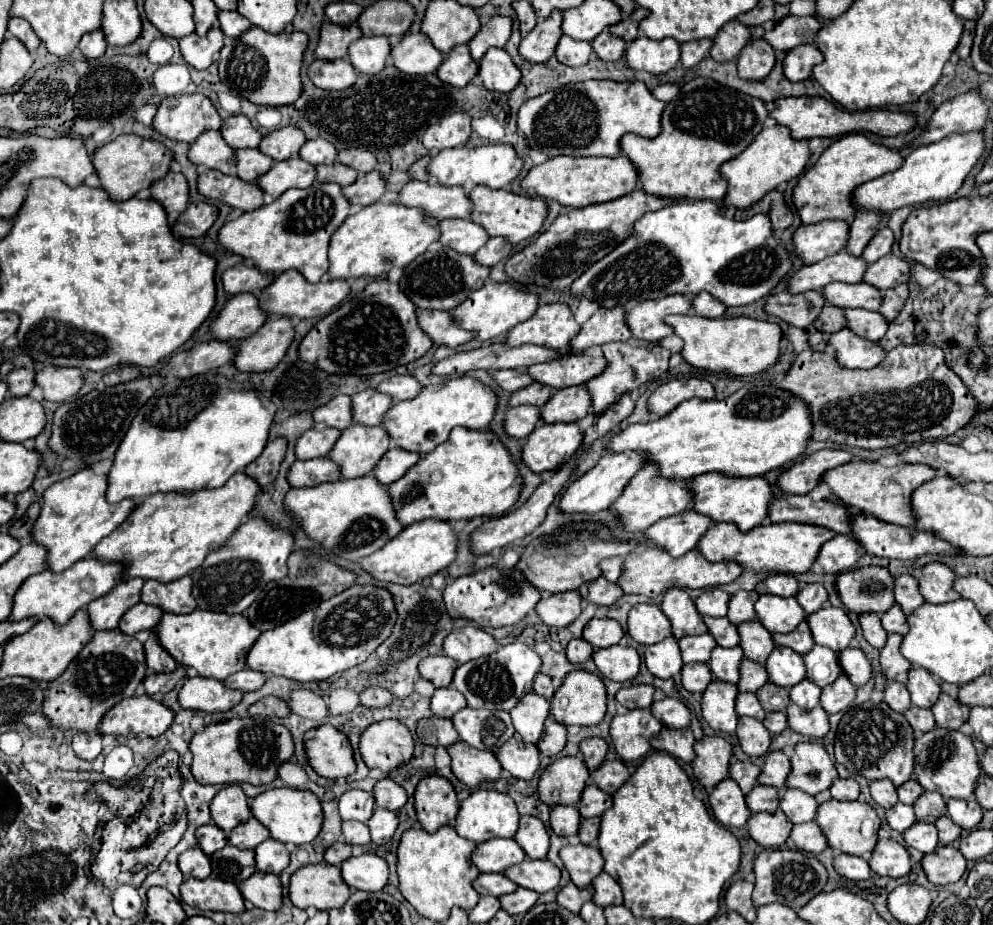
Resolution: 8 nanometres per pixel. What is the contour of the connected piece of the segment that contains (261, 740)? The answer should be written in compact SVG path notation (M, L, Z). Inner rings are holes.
M233 718L227 722L217 722L217 724L209 724L205 726L203 732L195 734L189 750L193 754L193 764L191 764L191 772L195 776L197 782L201 784L241 784L241 782L249 782L253 786L263 786L263 784L271 784L277 778L277 768L289 760L295 752L295 744L293 744L293 736L291 732L267 718Z

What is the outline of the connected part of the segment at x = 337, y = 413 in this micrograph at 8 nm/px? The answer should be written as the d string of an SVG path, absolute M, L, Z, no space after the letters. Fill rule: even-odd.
M343 394L335 396L325 406L315 408L311 414L313 414L315 426L317 424L325 424L325 426L331 426L331 428L337 428L337 430L345 430L353 422L351 398L343 396Z

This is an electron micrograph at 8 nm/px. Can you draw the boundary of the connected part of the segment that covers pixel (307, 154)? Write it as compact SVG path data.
M317 138L317 140L307 140L303 146L301 146L301 152L299 152L299 158L313 164L313 166L319 166L319 164L335 164L337 162L337 150L331 142L323 140L323 138Z

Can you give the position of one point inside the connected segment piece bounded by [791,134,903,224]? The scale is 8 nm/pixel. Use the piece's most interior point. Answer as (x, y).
(822, 192)

